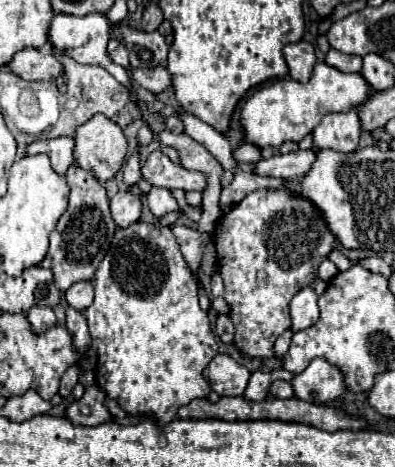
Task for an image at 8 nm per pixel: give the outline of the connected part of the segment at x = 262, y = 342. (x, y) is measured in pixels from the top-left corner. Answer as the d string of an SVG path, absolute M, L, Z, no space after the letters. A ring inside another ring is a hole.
M255 190L249 192L237 206L233 206L217 220L213 240L217 248L219 274L225 282L223 298L229 306L229 318L235 324L233 344L247 358L273 358L275 340L291 326L289 302L299 290L303 290L315 280L319 264L335 246L333 234L329 234L325 220L321 218L321 214L317 214L317 210L313 210L313 206L309 206L309 202L293 198L287 190Z

